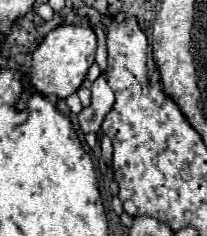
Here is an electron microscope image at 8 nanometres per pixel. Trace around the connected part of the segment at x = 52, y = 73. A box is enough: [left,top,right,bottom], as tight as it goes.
[18,24,96,110]

